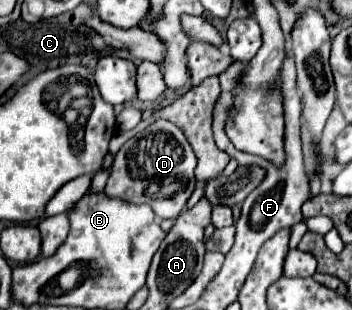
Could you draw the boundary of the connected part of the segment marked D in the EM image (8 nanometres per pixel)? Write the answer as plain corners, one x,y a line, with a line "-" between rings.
156,120
118,150
112,174
106,182
106,194
136,204
148,204
158,218
176,218
194,192
194,168
196,156
182,130
168,120

